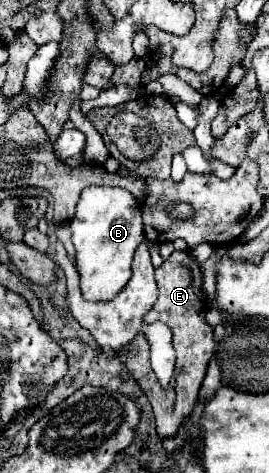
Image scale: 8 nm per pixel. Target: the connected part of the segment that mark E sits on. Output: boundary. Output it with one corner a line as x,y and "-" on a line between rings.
175,250
157,270
155,270
155,278
159,284
159,298
153,304
153,308
143,316
143,322
165,322
171,332
173,332
173,346
177,352
177,370
171,378
171,382
163,388
157,378
155,372
149,366
149,354
147,348
141,348
141,344
147,346
147,338
141,334
137,340
133,340
135,350
127,352
127,370
131,372
131,376
137,380
137,384
141,386
141,390
145,392
145,396
149,398
151,406
153,406
153,414
155,414
155,422
157,422
157,432
161,438
171,438
177,434
179,426
185,422
185,418
193,412
195,404
197,404
197,396
199,396
199,386
203,382
205,376
205,368
207,362
213,356
213,328
205,322
203,314
205,314
205,290
203,290
203,272
199,262
195,262
195,256
191,254
191,250

